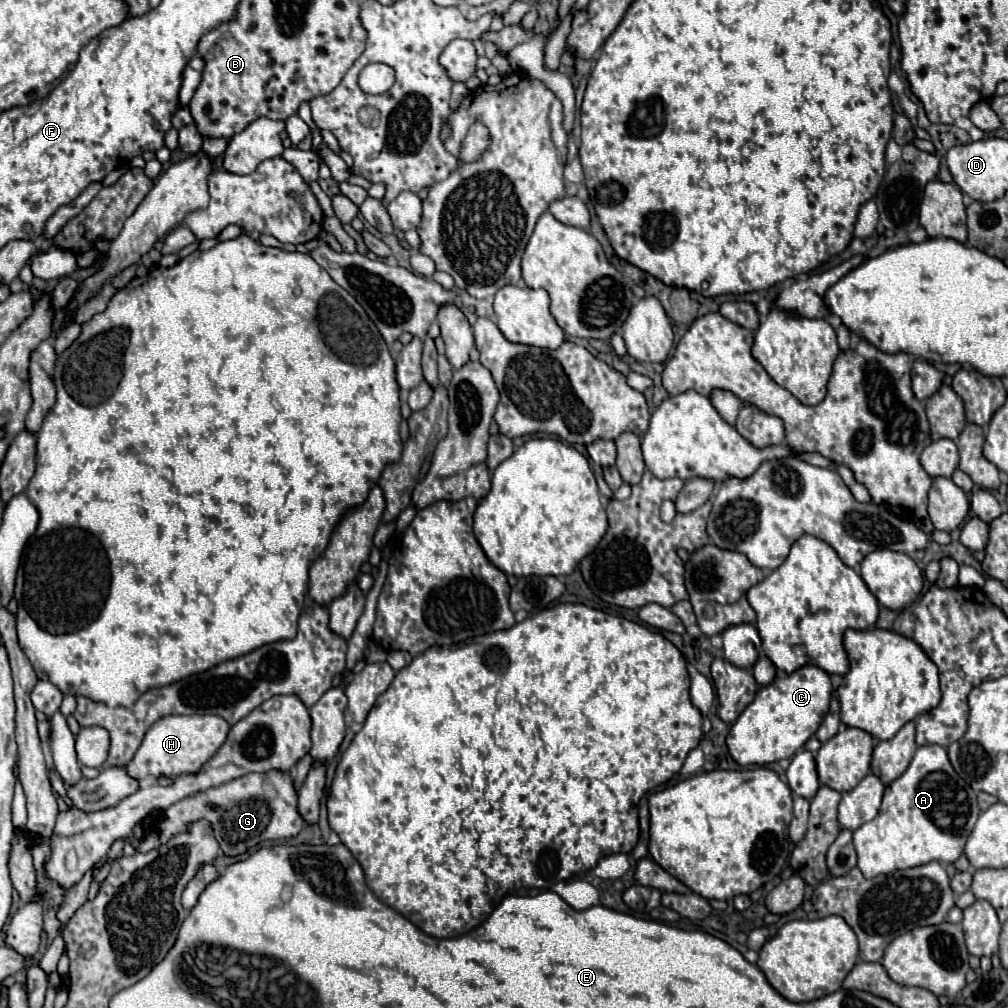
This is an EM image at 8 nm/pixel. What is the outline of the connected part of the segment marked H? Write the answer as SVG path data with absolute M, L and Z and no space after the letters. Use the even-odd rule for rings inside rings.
M192 714L192 716L164 716L158 720L148 734L144 736L142 746L138 748L134 760L126 766L130 776L136 780L142 780L146 776L180 776L180 774L190 774L198 772L210 756L224 744L228 736L230 724L216 714Z

